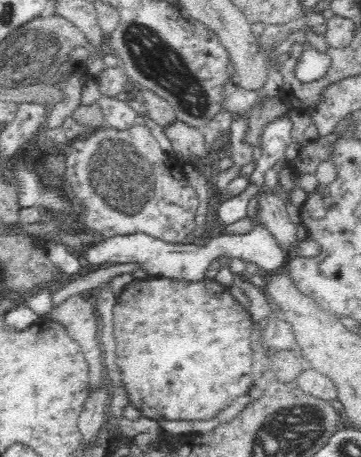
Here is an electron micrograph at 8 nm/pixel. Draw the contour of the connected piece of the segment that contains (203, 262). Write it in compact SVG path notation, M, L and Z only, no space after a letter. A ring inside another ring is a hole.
M255 222L251 232L246 234L222 233L201 244L173 244L145 233L134 233L126 236L116 235L110 239L102 239L94 245L94 249L86 249L87 263L136 263L148 278L178 279L184 281L200 281L205 273L211 270L215 260L225 262L234 259L247 263L255 263L266 271L285 267L290 256L282 249L273 233L261 223Z

